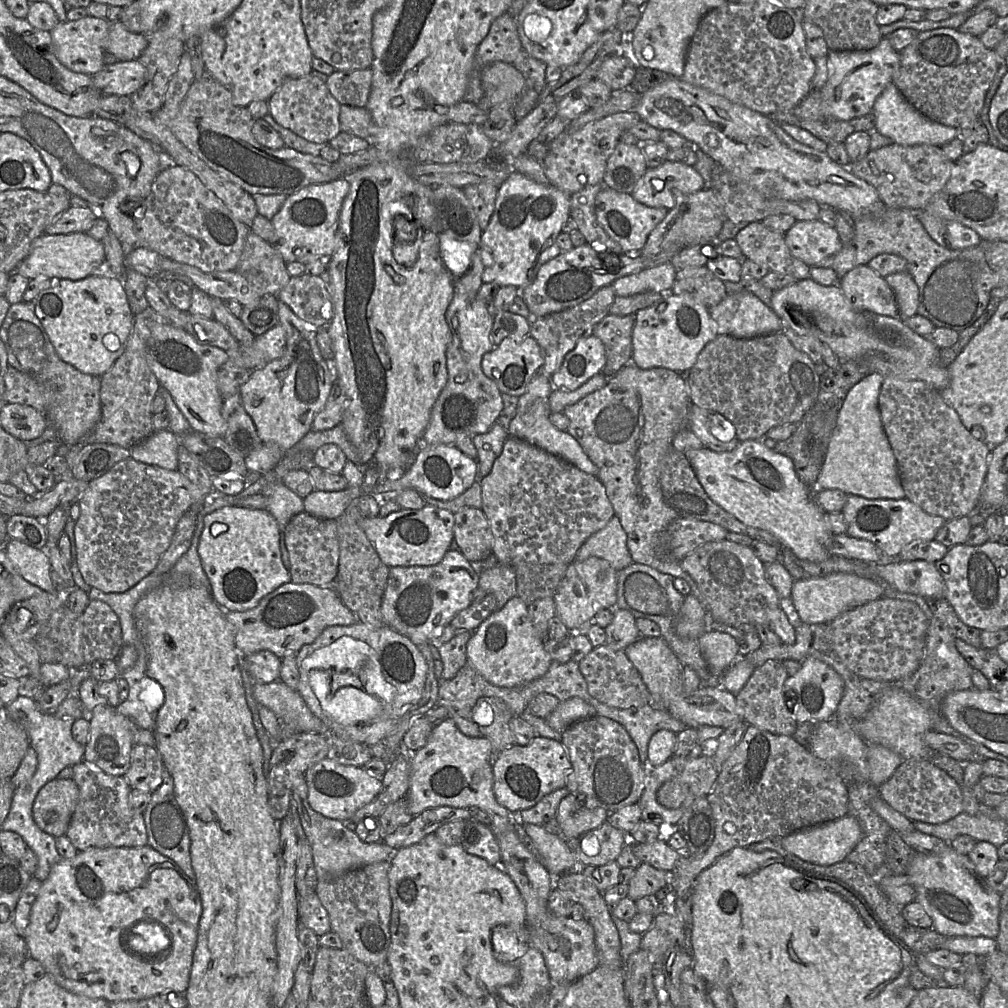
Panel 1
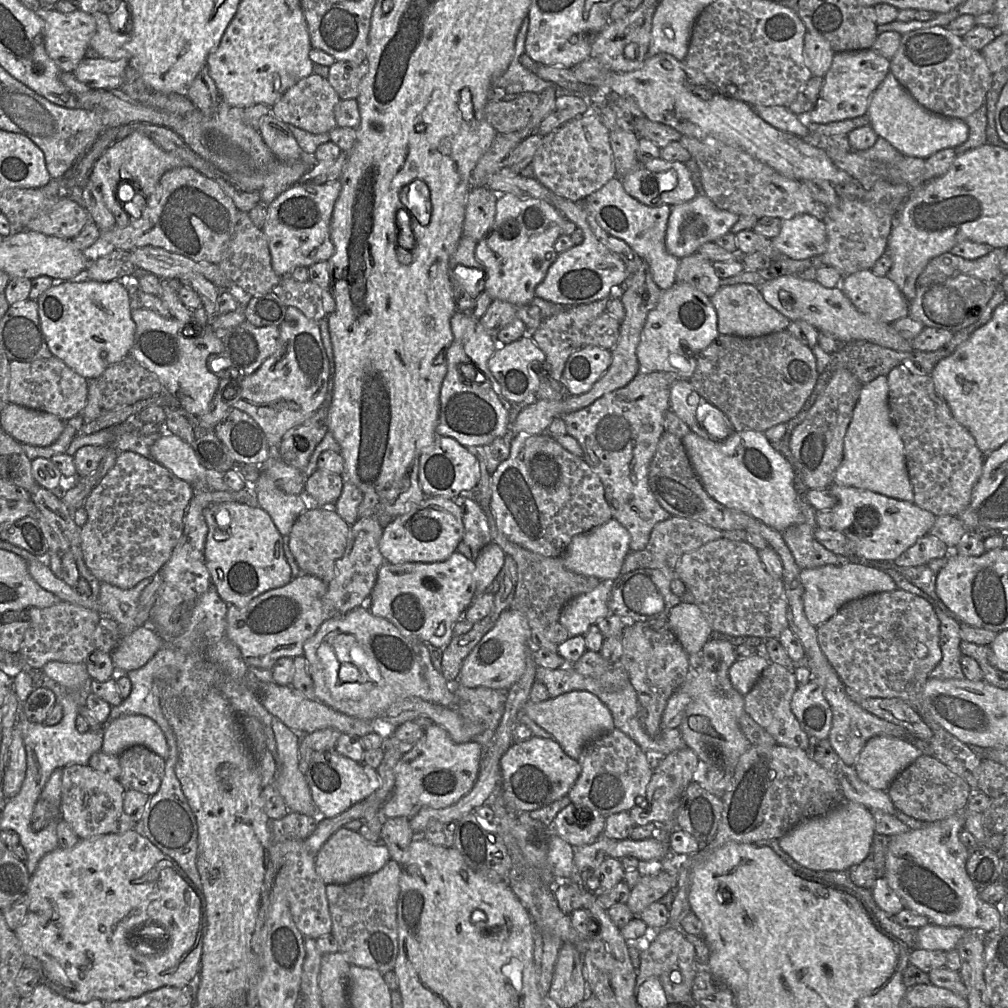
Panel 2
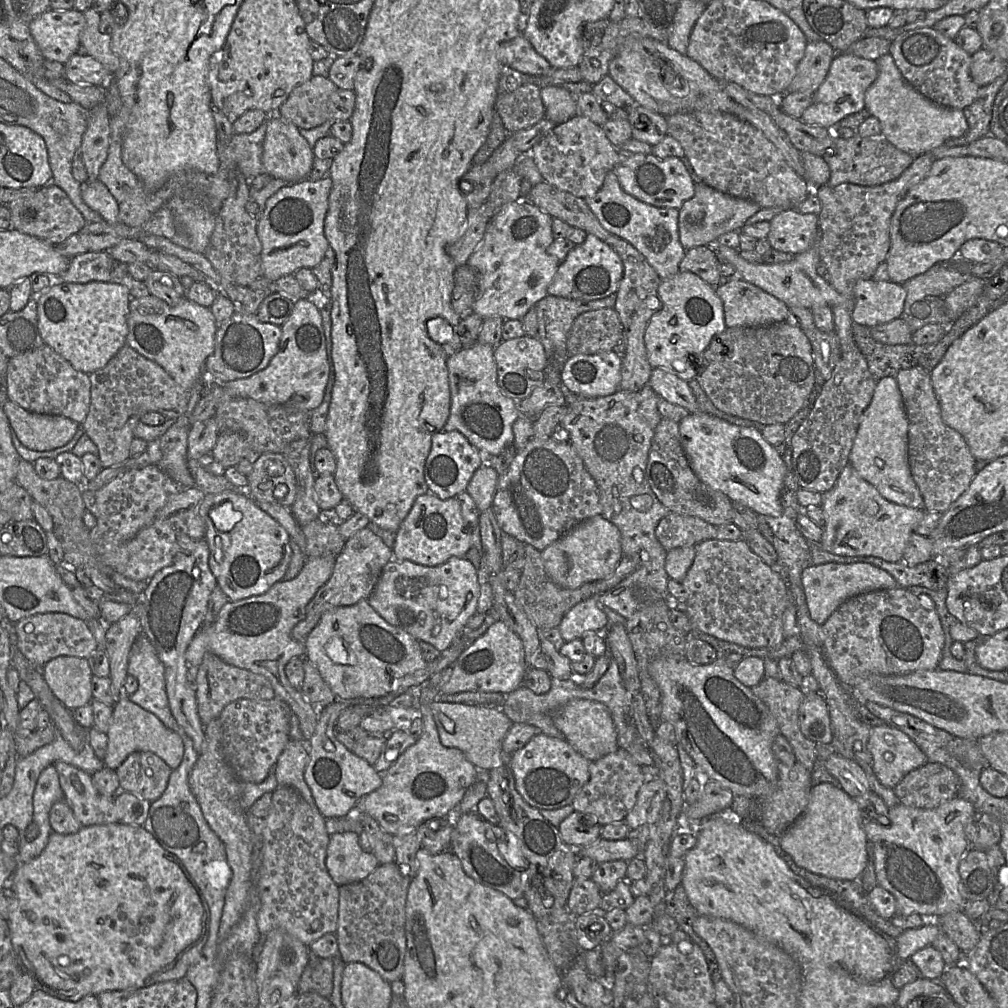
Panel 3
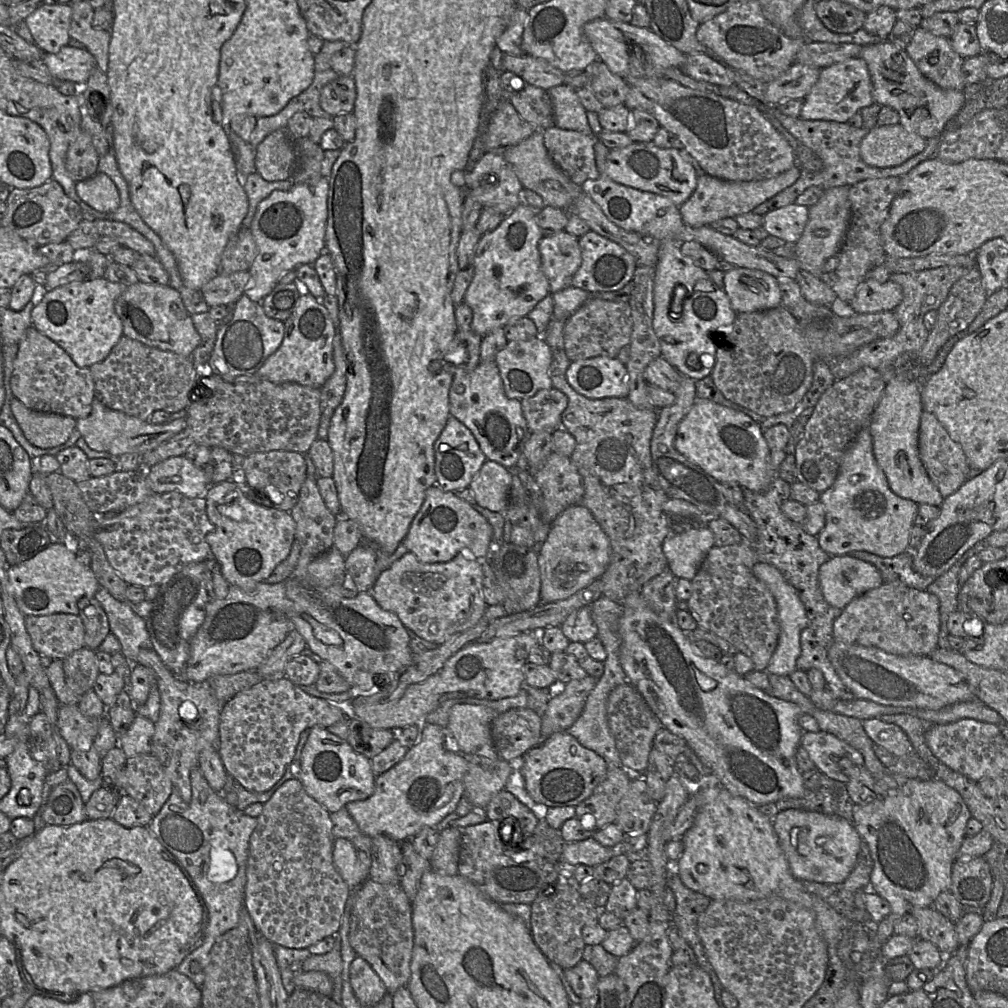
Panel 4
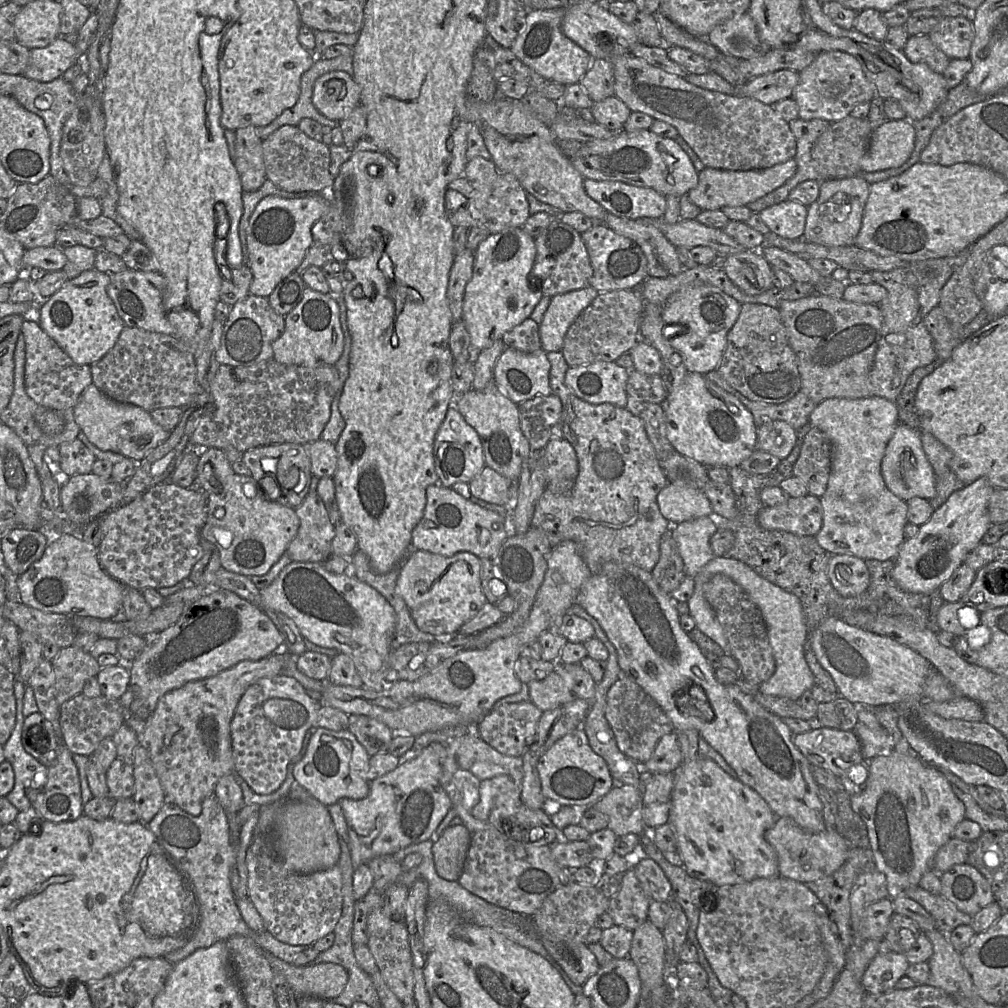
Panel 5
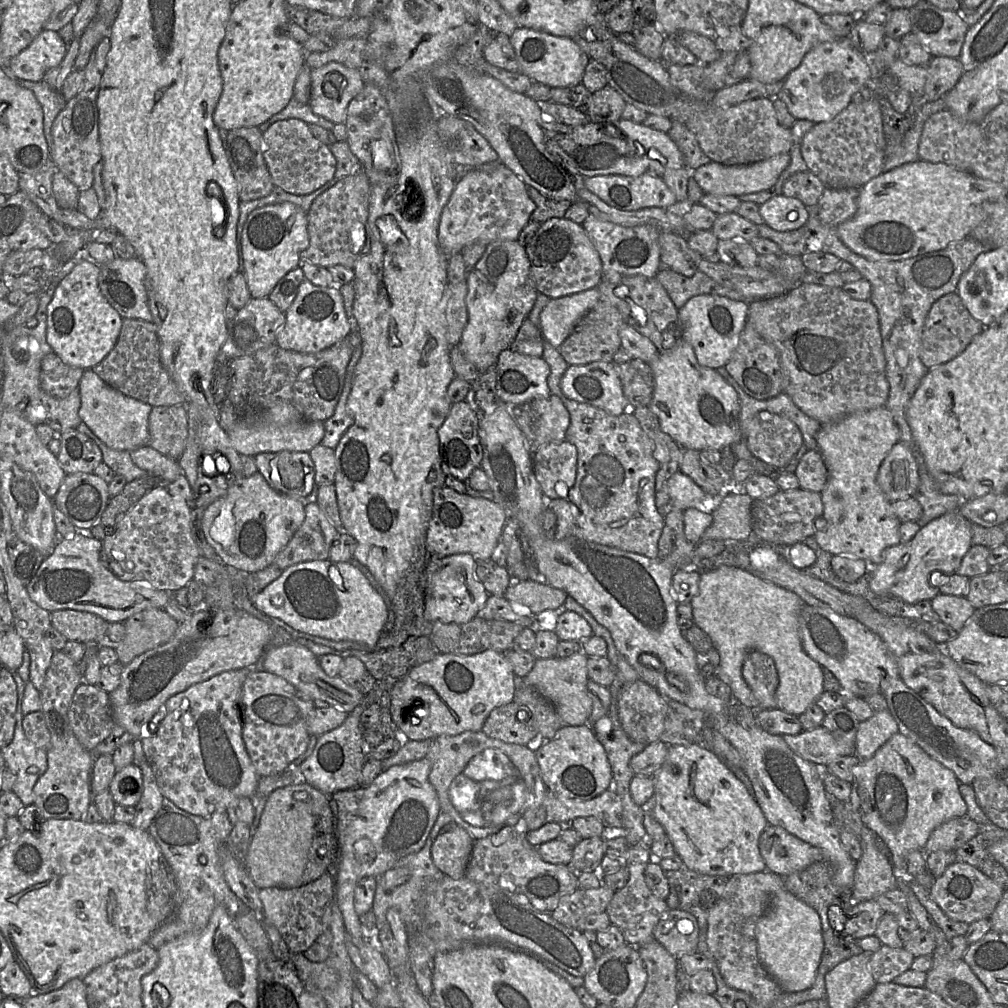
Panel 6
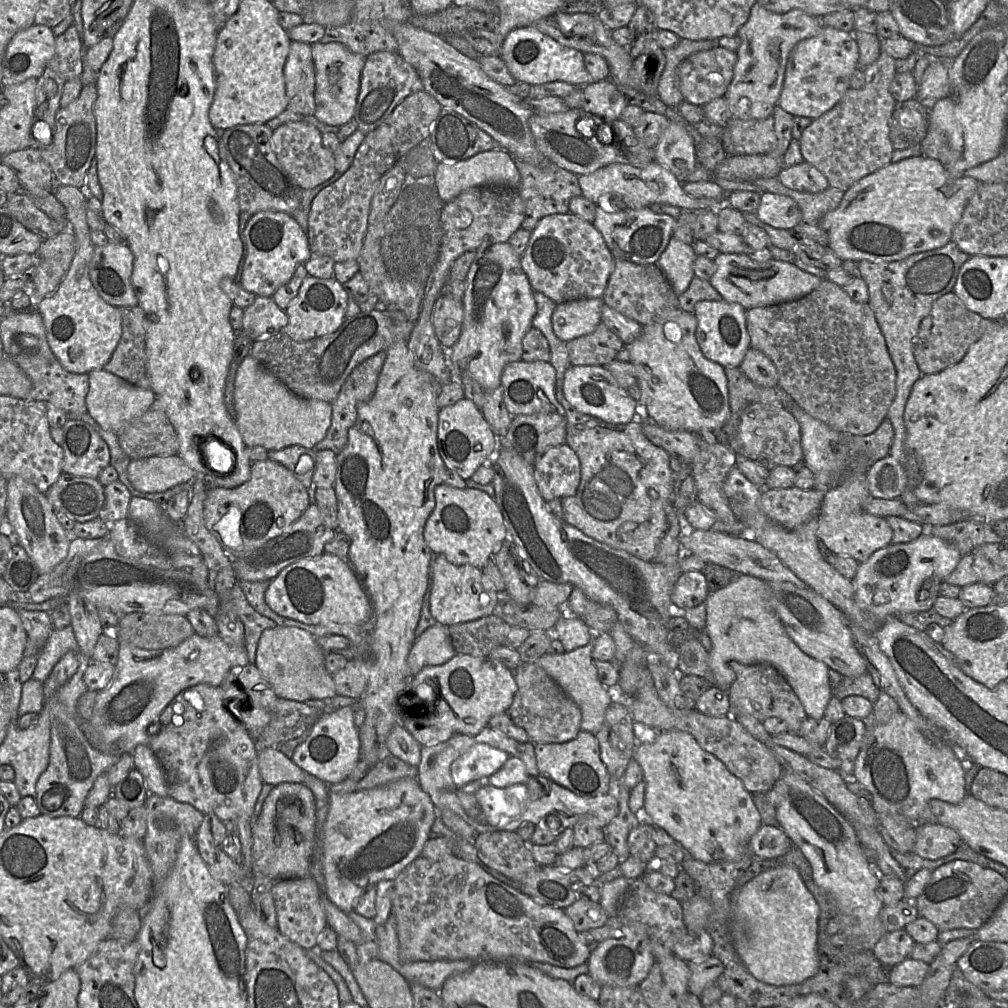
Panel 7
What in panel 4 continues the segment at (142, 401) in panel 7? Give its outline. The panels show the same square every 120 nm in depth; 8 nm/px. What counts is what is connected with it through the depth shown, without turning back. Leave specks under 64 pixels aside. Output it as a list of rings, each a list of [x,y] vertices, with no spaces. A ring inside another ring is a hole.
[[[94,397],[91,413],[86,418],[77,419],[76,427],[90,448],[119,457],[125,453],[144,454],[155,449],[183,431],[186,427],[186,419],[181,418],[164,424],[152,424],[150,421],[142,421],[123,412],[112,410]]]

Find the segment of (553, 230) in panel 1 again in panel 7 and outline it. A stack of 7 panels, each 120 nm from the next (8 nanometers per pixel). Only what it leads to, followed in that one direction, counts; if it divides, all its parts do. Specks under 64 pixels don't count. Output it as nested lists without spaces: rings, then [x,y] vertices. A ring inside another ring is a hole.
[[[508,242],[484,243],[475,251],[476,257],[466,277],[460,337],[449,352],[454,381],[461,383],[460,376],[470,376],[486,392],[489,392],[501,385],[501,375],[507,364],[522,360],[522,341],[532,327],[532,320],[536,314],[536,302],[533,296],[534,290],[521,267],[521,256]]]

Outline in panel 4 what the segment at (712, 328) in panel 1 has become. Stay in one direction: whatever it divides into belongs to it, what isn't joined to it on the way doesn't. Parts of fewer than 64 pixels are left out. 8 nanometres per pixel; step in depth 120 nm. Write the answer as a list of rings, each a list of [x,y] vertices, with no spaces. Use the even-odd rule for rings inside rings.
[[[665,238],[660,241],[660,248],[658,251],[658,262],[656,264],[656,272],[654,279],[654,308],[653,308],[653,329],[659,340],[661,357],[664,358],[672,367],[674,367],[681,375],[687,376],[693,380],[699,380],[711,374],[711,371],[715,365],[716,361],[716,350],[717,350],[717,337],[718,341],[721,341],[720,336],[725,332],[721,330],[729,329],[733,324],[736,312],[732,309],[730,300],[723,289],[716,287],[712,282],[707,272],[702,268],[696,266],[691,258],[685,256],[681,252],[680,242],[672,238]]]

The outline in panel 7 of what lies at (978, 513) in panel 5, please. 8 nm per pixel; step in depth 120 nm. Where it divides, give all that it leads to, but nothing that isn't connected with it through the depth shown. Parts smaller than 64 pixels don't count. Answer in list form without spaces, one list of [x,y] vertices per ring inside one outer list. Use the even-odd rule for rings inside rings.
[[[926,532],[913,542],[890,544],[859,563],[851,580],[856,599],[862,608],[879,619],[897,613],[928,611],[939,597],[940,584],[954,571],[961,557],[952,544]]]

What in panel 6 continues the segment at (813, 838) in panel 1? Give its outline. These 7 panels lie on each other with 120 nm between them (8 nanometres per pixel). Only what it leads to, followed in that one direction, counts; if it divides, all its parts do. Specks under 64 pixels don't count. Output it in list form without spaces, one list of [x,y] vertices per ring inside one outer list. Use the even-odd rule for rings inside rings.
[[[771,824],[760,835],[759,851],[767,869],[782,877],[825,860],[819,848]]]

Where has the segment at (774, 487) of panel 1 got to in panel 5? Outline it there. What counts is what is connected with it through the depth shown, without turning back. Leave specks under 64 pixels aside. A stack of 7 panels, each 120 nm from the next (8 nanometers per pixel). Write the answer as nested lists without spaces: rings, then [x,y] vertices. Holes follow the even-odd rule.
[[[687,372],[678,389],[660,405],[665,413],[666,436],[675,451],[705,467],[740,466],[756,450],[757,427],[751,412],[703,374]]]

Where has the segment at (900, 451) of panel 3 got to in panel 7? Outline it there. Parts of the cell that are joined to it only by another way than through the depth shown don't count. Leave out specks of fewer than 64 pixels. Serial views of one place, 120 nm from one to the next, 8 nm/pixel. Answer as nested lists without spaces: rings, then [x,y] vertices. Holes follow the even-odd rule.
[[[890,455],[875,462],[867,470],[867,484],[871,497],[898,499],[907,482],[908,476],[904,466]]]

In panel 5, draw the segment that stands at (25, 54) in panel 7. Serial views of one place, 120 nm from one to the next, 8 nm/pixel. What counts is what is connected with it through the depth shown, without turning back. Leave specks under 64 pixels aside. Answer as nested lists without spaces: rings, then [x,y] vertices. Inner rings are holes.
[[[58,36],[44,48],[30,49],[29,63],[23,75],[40,82],[50,82],[61,77],[78,61],[81,60],[76,46]]]

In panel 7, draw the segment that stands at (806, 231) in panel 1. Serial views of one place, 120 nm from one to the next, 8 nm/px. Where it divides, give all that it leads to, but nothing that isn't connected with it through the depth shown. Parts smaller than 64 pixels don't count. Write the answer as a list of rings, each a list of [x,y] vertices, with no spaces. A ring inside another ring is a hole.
[[[771,192],[760,194],[756,215],[762,222],[779,229],[793,228],[802,219],[801,209],[795,200]]]

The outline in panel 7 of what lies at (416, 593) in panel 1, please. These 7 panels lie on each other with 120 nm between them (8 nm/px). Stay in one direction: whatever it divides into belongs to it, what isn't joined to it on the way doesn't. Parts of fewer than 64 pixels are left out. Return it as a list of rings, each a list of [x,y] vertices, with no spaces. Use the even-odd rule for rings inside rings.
[[[437,555],[430,596],[430,612],[436,623],[448,627],[494,613],[501,593],[485,589],[482,585],[482,575],[481,568],[471,565],[457,566],[450,563],[443,555]]]

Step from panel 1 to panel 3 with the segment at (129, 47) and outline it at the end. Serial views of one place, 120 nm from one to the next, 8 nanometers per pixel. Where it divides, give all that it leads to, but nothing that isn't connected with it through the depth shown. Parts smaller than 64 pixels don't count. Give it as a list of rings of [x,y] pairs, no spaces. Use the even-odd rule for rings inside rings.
[[[90,7],[83,14],[86,24],[80,35],[81,45],[113,74],[119,68],[119,60],[111,50],[111,35],[100,31],[100,13]]]

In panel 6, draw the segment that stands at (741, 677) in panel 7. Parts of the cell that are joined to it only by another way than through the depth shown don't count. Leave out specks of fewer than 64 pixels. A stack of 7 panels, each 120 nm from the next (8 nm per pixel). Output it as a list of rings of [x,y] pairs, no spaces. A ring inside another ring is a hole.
[[[750,651],[742,665],[742,677],[759,702],[760,709],[777,708],[775,695],[779,676],[771,657],[758,651]]]

